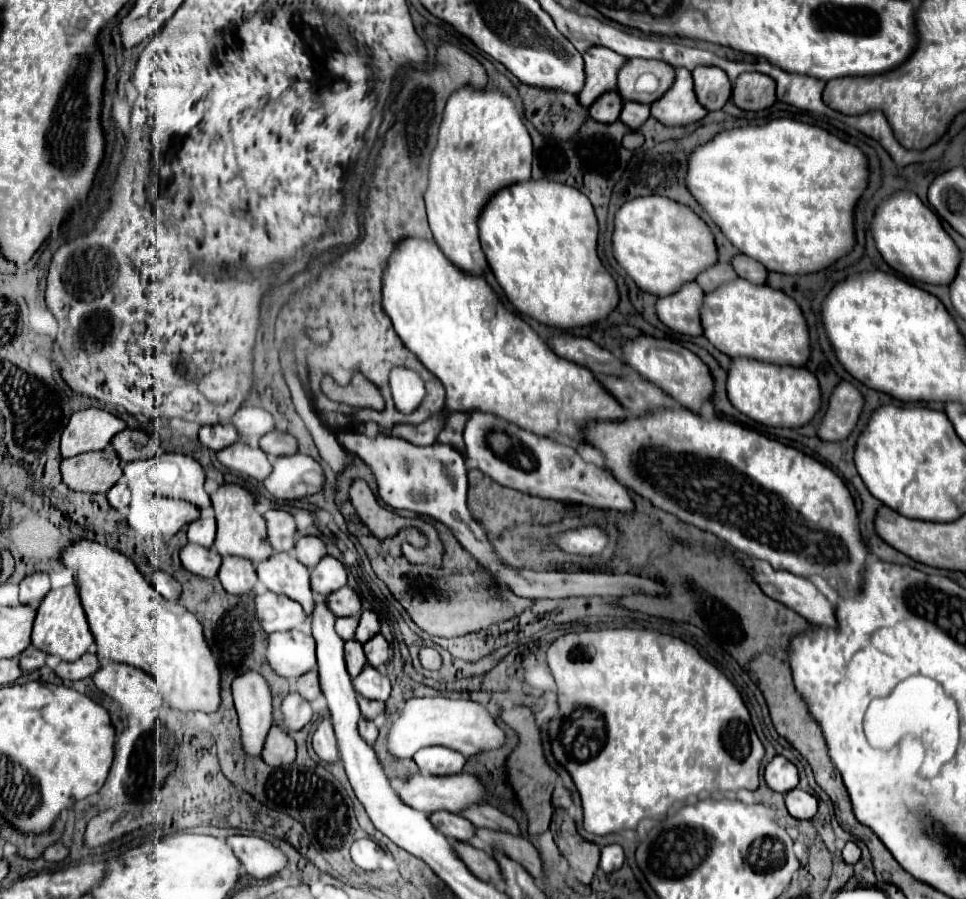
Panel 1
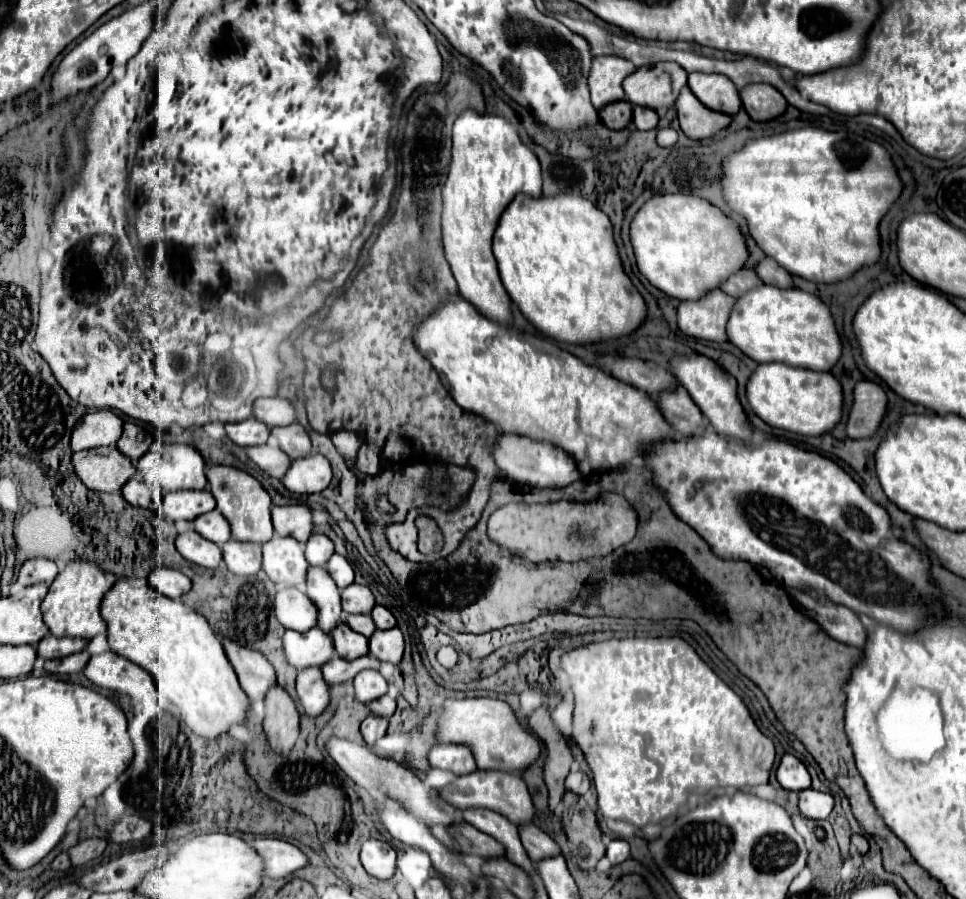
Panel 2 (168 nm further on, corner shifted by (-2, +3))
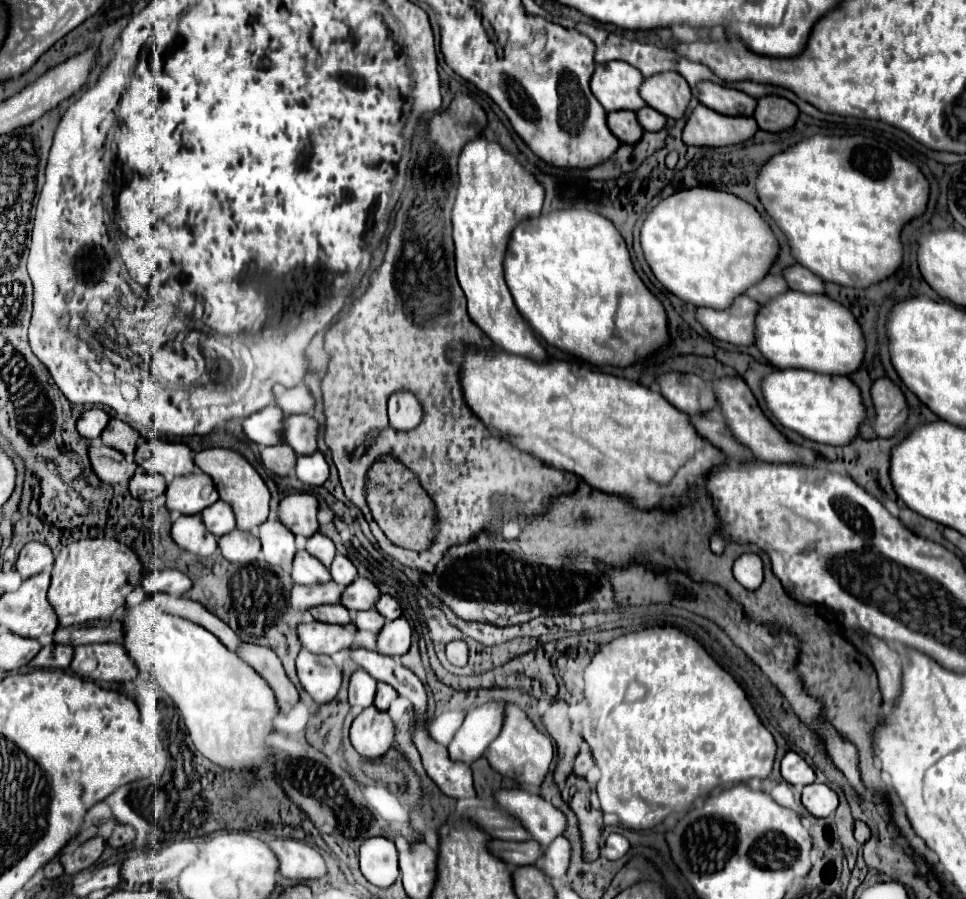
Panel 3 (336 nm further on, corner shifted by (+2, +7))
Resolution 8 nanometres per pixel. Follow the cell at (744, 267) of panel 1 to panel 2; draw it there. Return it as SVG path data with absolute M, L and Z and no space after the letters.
M764 258L764 260L758 264L756 272L758 272L758 276L764 280L764 284L778 286L778 288L794 288L790 272L784 270L780 264L776 264L774 258Z

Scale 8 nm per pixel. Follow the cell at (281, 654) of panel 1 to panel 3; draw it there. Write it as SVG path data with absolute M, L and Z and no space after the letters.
M302 622L296 628L296 636L302 644L302 648L308 648L312 654L326 654L332 656L334 652L340 652L344 648L352 646L356 628L350 626L334 626L324 622Z

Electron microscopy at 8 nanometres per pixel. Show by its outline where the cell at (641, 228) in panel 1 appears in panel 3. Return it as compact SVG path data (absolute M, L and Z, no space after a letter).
M706 186L678 190L662 198L640 228L644 258L656 280L694 306L728 308L730 302L760 282L778 252L772 230L754 206L724 190Z

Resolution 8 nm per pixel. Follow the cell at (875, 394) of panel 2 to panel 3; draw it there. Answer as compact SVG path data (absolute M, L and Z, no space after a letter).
M878 378L870 388L874 404L874 432L880 438L894 436L908 416L908 404L902 390L890 378Z

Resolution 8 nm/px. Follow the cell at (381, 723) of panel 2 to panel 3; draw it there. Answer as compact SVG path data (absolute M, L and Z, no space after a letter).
M374 706L364 708L350 728L350 740L358 754L366 758L380 758L392 746L394 722L388 712L380 712Z

